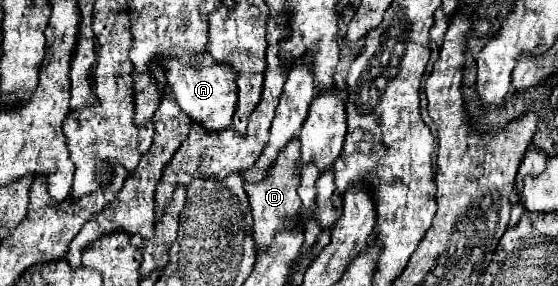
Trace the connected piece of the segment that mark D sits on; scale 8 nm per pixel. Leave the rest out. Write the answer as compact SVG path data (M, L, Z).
M295 137L293 141L289 141L279 157L273 161L273 167L267 171L267 175L257 181L257 183L245 183L245 191L249 195L251 201L251 209L253 209L253 239L257 245L257 251L263 251L265 247L269 247L269 243L273 241L273 235L285 227L289 227L289 217L299 213L301 201L297 195L297 187L299 187L299 173L297 173L297 159L301 157L301 143L299 137Z

